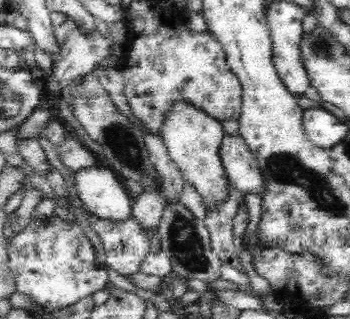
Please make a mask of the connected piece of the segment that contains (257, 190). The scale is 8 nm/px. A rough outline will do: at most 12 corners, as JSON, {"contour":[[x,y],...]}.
{"contour":[[241,134],[218,153],[229,182],[261,194],[263,176]]}

